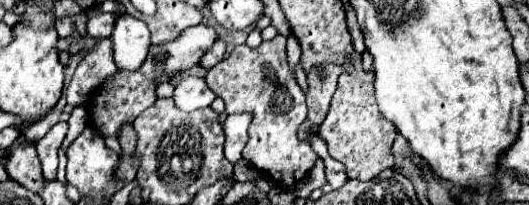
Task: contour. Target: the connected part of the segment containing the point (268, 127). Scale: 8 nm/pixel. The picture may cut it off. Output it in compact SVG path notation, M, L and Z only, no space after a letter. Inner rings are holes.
M283 35L263 41L257 49L237 45L227 59L207 71L205 79L217 97L225 101L227 113L253 113L249 139L243 147L245 161L249 161L257 171L269 175L277 185L289 189L313 169L319 159L317 153L309 143L297 139L297 129L307 117L307 107L305 93L289 69Z

